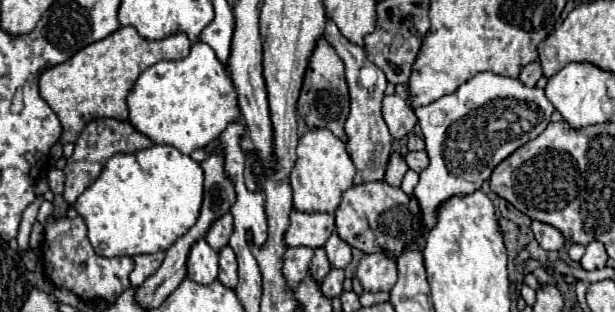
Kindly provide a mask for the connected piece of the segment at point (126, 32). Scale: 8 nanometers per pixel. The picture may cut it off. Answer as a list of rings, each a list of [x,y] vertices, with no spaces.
[[[121,26],[107,38],[93,42],[71,56],[67,62],[45,70],[39,78],[39,94],[59,116],[63,134],[61,144],[75,142],[93,118],[127,120],[127,92],[135,78],[161,60],[183,60],[191,50],[187,34],[175,32],[163,40],[147,40],[133,26]]]

